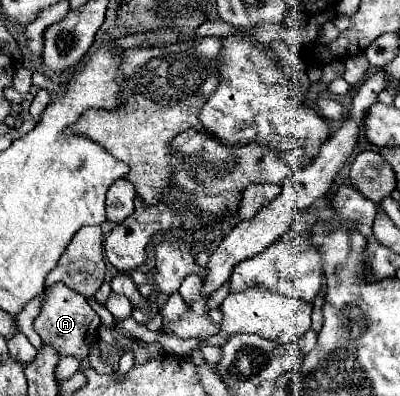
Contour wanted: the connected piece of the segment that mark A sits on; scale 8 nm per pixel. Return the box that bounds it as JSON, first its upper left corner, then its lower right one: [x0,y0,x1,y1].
[33,285,101,359]

